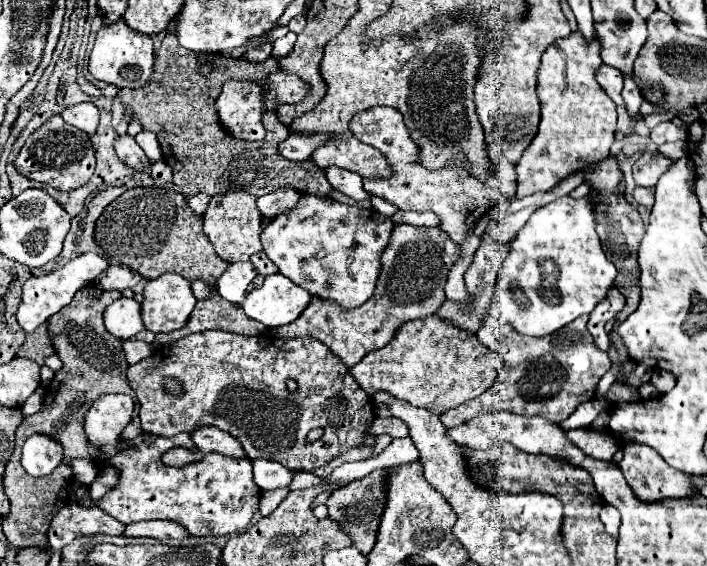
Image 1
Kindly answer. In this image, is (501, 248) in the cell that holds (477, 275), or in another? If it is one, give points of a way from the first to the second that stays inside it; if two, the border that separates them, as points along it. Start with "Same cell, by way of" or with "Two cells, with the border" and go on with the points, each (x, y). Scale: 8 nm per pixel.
Same cell, by way of (481, 251)

